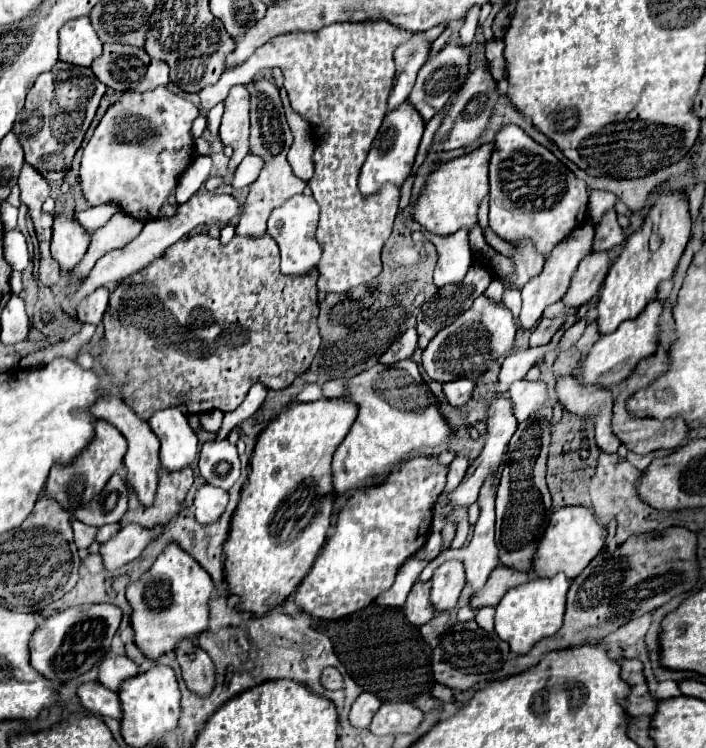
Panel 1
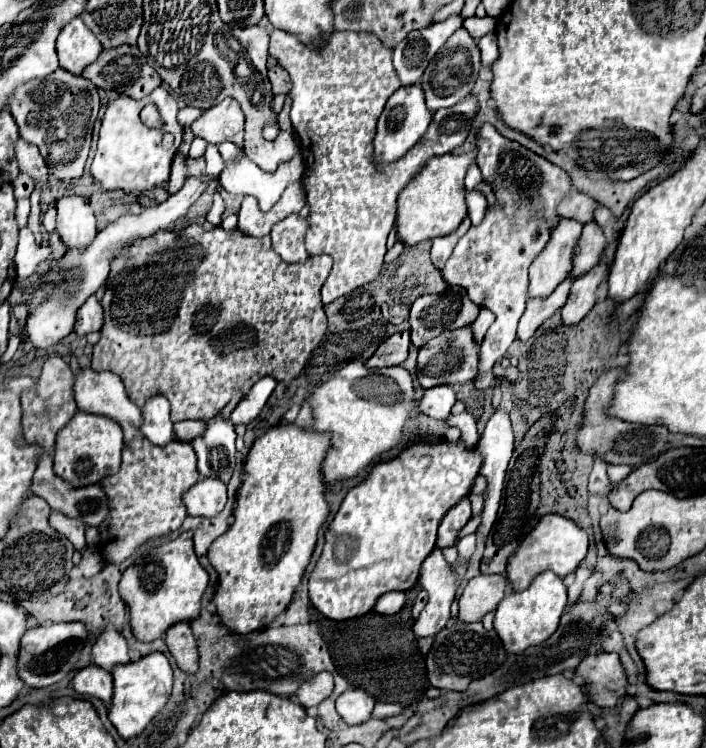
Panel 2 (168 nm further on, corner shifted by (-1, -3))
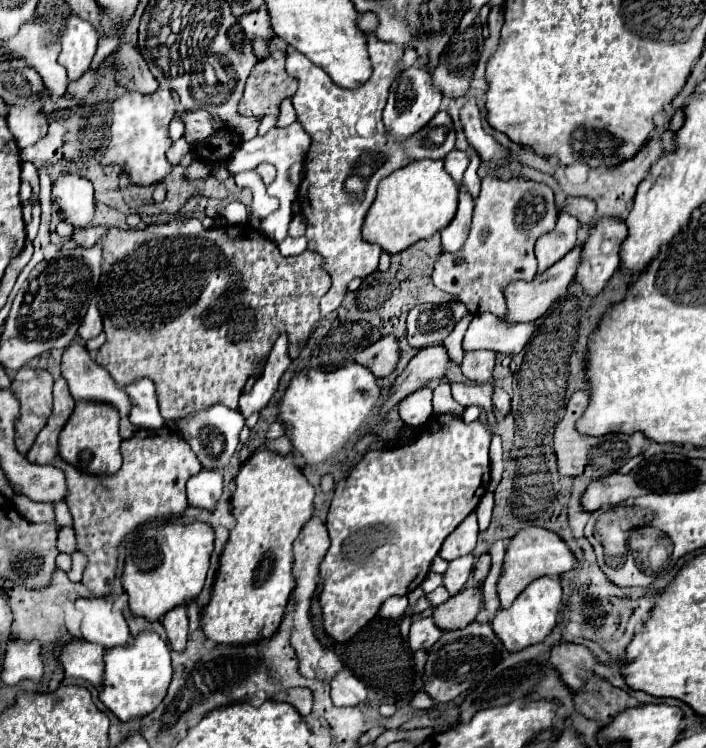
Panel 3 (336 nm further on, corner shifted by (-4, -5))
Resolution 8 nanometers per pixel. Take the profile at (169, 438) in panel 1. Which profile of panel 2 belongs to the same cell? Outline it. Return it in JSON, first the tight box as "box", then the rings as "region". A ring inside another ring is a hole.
{"box":[143,396,175,448],"region":[[[155,396],[151,398],[145,406],[143,406],[143,436],[155,444],[165,448],[167,444],[171,444],[175,440],[175,430],[173,430],[173,422],[169,416],[169,402],[165,402],[167,398],[163,396]]]}

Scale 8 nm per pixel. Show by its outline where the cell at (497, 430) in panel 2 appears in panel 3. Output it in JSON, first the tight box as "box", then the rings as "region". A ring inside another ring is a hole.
{"box":[492,386,510,414],"region":[[[494,386],[492,404],[494,404],[494,408],[500,410],[502,414],[508,414],[508,412],[510,412],[510,396],[508,396],[502,388],[498,388],[498,386]]]}

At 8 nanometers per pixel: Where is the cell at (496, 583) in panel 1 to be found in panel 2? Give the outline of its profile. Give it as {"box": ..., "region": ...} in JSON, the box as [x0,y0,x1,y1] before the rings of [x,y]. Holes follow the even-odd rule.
{"box":[459,576,511,622],"region":[[[477,576],[471,578],[459,598],[459,620],[461,622],[477,622],[487,612],[495,610],[499,602],[511,592],[511,584],[507,576]]]}

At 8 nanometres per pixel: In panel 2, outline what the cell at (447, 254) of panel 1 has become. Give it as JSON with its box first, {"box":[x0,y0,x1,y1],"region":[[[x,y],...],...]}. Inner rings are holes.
{"box":[431,218,471,270],"region":[[[465,218],[465,220],[461,222],[461,226],[459,226],[453,234],[431,240],[431,244],[433,244],[433,246],[431,246],[431,260],[433,260],[433,264],[435,264],[437,270],[443,270],[443,266],[445,266],[445,262],[449,260],[455,244],[459,242],[461,236],[465,236],[465,232],[467,232],[469,228],[471,228],[471,220]]]}

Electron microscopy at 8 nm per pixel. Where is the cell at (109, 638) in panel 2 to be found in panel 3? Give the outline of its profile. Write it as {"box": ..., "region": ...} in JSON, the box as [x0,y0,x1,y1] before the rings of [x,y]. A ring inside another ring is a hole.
{"box":[76,596,130,648],"region":[[[116,596],[102,598],[84,598],[76,600],[76,608],[82,612],[82,638],[88,642],[96,642],[104,648],[122,646],[130,640],[130,630],[122,610],[114,610]]]}

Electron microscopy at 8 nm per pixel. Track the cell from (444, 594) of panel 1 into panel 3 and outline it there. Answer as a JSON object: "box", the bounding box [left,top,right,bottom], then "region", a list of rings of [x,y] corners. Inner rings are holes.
{"box":[410,618,442,650],"region":[[[416,618],[410,626],[410,648],[422,650],[434,646],[434,642],[442,636],[442,630],[432,622],[432,618]]]}

